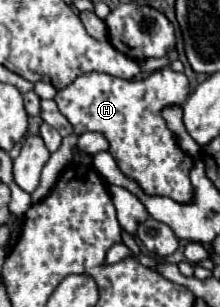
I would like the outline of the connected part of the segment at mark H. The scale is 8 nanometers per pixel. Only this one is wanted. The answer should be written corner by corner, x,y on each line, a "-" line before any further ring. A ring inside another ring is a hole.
166,66
138,80
88,72
78,76
70,86
58,90
54,102
72,124
74,134
104,134
110,144
108,152
116,160
120,172
138,182
144,194
166,196
178,204
190,204
194,200
194,186
190,184
192,158
182,152
174,132
166,128
160,114
166,104
184,104
188,94
188,78
182,72
174,72
170,66

